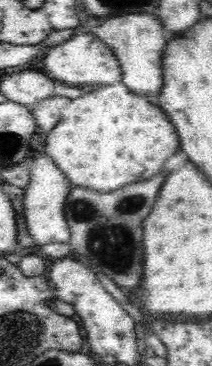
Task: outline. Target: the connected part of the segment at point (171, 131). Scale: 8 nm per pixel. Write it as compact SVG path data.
M122 80L117 84L90 84L90 86L93 86L94 90L71 99L69 106L66 106L59 115L57 126L47 132L45 155L55 161L67 175L67 179L71 180L71 184L87 186L99 193L117 190L131 182L147 180L153 174L161 172L163 164L181 148L174 124L169 122L169 118L161 112L159 106L155 106L158 97L125 90Z

